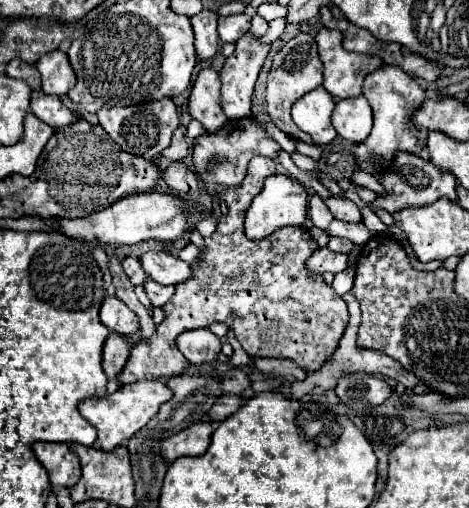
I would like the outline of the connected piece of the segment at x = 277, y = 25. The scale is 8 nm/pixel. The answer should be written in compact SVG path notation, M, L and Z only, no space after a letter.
M283 18L273 20L273 22L269 22L269 32L260 37L259 40L260 42L275 42L283 34L283 30L285 30L285 20Z

